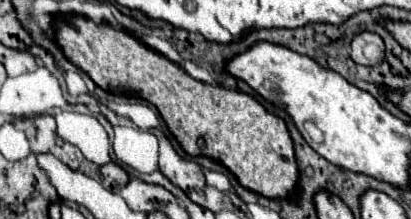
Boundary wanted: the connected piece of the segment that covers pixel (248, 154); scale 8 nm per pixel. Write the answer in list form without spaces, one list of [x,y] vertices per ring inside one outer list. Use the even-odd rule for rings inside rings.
[[[65,16],[65,20],[57,20],[55,40],[61,44],[65,56],[73,64],[77,64],[83,72],[87,72],[99,88],[109,92],[135,94],[151,102],[159,110],[165,124],[169,126],[169,132],[177,138],[177,142],[189,156],[207,156],[211,160],[221,162],[243,188],[261,194],[265,198],[285,198],[285,200],[295,198],[299,190],[299,166],[295,160],[293,140],[289,136],[287,124],[279,116],[269,114],[253,96],[223,86],[197,82],[183,68],[179,68],[165,56],[157,54],[155,50],[147,48],[135,36],[115,30],[109,24],[95,24],[83,16]],[[199,138],[205,142],[205,146],[199,146]]]

